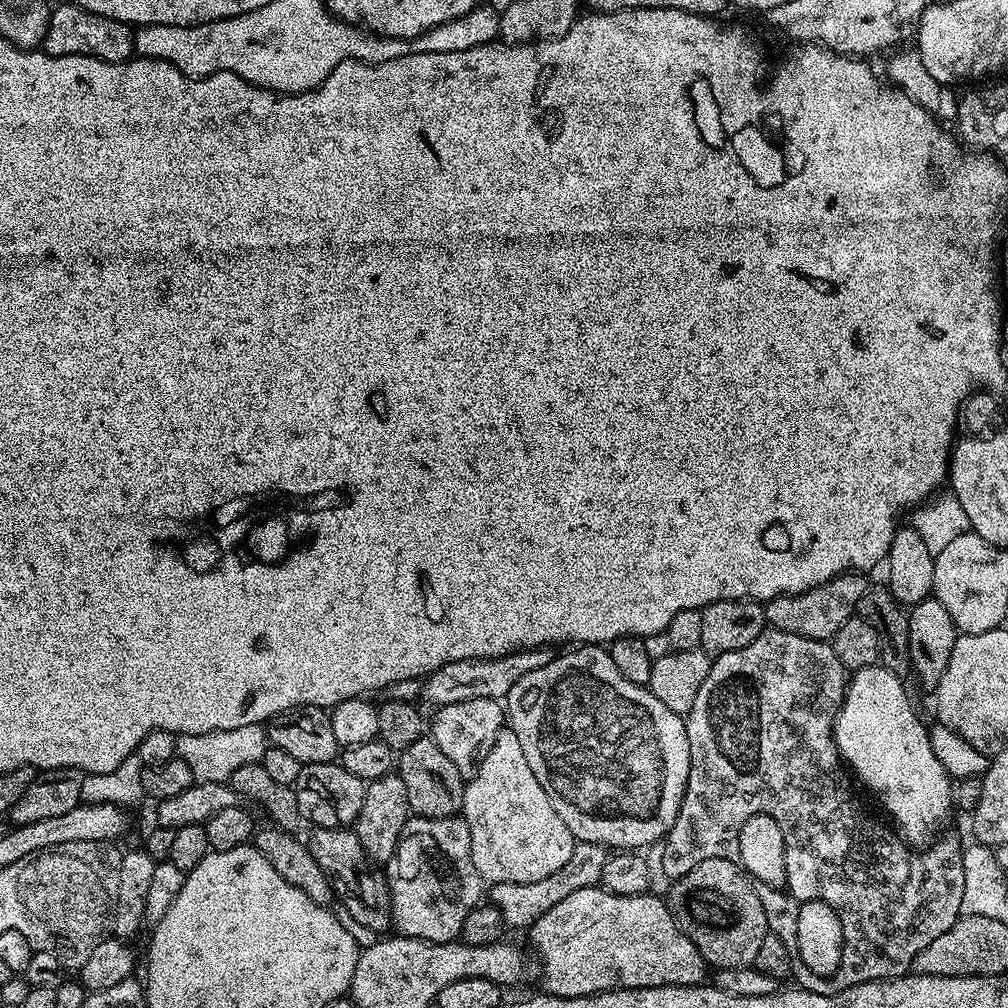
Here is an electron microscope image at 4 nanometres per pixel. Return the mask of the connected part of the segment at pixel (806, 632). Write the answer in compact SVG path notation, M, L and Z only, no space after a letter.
M860 574L836 576L828 584L805 592L775 596L764 604L764 618L769 629L786 634L798 634L811 640L831 641L832 635L856 612L858 602L866 591L865 577Z

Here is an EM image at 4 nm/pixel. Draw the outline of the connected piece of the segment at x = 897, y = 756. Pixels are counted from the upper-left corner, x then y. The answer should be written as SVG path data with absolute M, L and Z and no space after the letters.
M883 666L855 669L844 704L840 708L840 715L836 717L834 739L839 755L845 761L848 759L847 767L855 768L861 782L870 791L880 795L885 810L892 815L893 822L900 827L899 835L909 845L924 846L941 831L940 823L947 818L948 811L953 811L954 784L942 762L938 762L938 758L934 758L934 752L930 750L926 724L916 717L916 712L912 709L912 700L904 689L904 683L905 681L895 672Z

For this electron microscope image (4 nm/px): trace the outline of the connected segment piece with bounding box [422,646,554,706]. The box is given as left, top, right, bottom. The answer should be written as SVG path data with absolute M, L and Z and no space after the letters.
M551 647L529 648L522 652L512 652L508 656L499 656L493 660L463 660L450 662L442 666L422 686L423 699L428 699L432 706L453 704L454 702L470 702L470 698L490 698L503 701L510 694L514 682L518 678L526 678L530 670L538 670L538 666L546 666L554 655Z

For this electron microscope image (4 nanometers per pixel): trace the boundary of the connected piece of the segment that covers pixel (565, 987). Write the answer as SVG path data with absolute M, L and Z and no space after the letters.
M602 886L595 888L583 888L574 890L574 894L562 898L558 906L553 906L534 922L530 929L532 935L532 948L540 959L540 968L544 971L543 991L549 996L593 996L599 992L614 992L618 988L657 988L658 986L670 986L671 984L690 984L700 986L705 983L704 975L709 975L709 965L702 958L702 954L694 946L694 942L681 930L676 919L672 917L672 910L659 895L645 894L642 896L619 896L608 892Z

